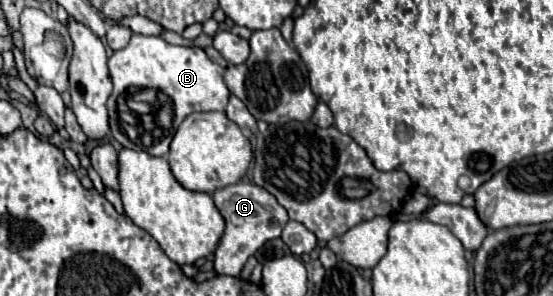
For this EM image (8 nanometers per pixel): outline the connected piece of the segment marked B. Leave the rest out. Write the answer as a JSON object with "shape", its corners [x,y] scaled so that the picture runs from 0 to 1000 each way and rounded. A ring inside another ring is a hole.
{"shape":[[[241,115],[230,162],[204,176],[197,196],[197,257],[204,277],[204,318],[193,345],[197,372],[197,412],[201,412],[201,459],[222,493],[237,507],[259,507],[273,527],[298,527],[306,514],[306,486],[313,473],[313,453],[320,426],[345,385],[345,378],[382,378],[382,372],[407,372],[414,338],[414,297],[403,264],[407,236],[389,216],[367,162],[345,162],[345,155],[313,155],[288,122],[259,122]],[[233,297],[277,297],[291,318],[298,318],[313,351],[313,412],[306,412],[298,432],[277,432],[269,446],[255,446],[255,473],[241,480],[233,473],[219,432],[215,432],[215,392],[212,392],[212,331],[233,304]]]}

